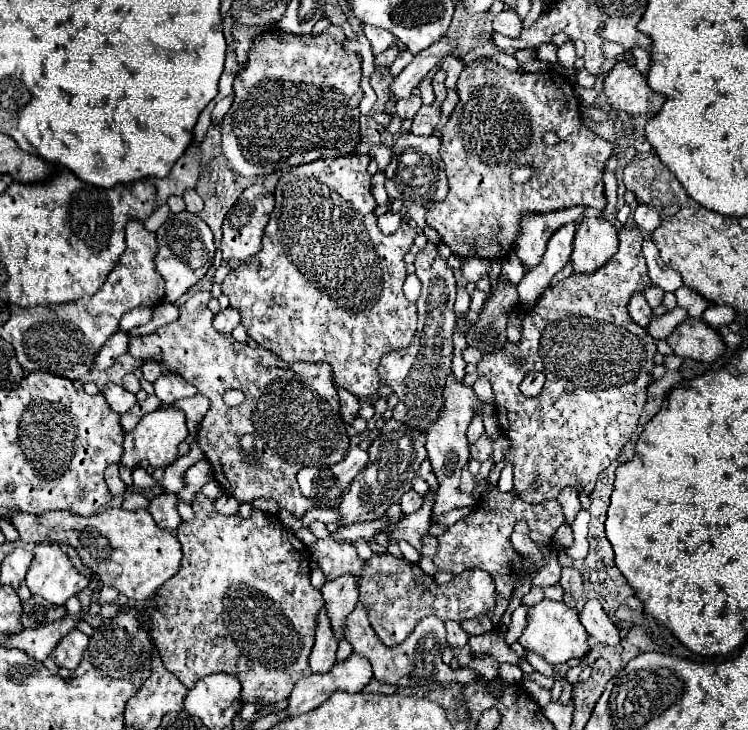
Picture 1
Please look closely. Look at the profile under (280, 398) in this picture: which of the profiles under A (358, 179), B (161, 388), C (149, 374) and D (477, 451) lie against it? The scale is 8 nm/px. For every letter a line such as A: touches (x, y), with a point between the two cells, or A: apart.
A: touches (300, 361)
B: touches (185, 379)
C: touches (151, 360)
D: apart

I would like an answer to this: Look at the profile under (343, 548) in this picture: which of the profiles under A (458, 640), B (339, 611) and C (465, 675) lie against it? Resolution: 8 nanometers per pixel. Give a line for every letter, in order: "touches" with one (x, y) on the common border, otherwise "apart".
A: touches (452, 620)
B: touches (348, 574)
C: touches (403, 639)

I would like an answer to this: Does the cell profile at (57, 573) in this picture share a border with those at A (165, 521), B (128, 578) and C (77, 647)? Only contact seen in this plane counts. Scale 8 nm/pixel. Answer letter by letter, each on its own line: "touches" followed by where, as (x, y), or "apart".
A: apart
B: touches (51, 542)
C: apart

